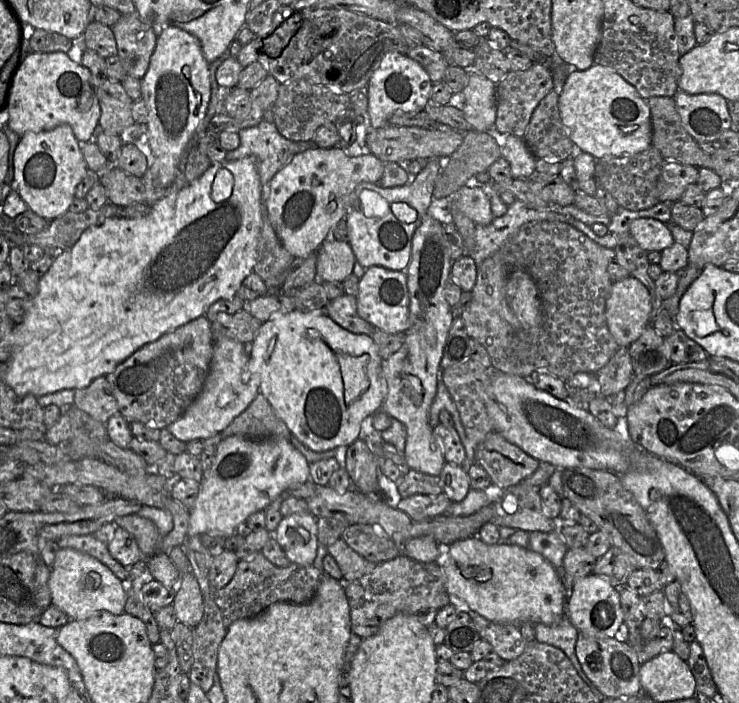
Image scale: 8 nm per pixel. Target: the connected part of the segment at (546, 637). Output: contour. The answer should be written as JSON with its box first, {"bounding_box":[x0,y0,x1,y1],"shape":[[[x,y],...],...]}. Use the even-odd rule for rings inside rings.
{"bounding_box":[534,615,591,683],"shape":[[[566,615],[556,625],[548,626],[543,623],[536,623],[534,624],[534,630],[536,641],[554,644],[552,646],[561,649],[570,659],[574,668],[578,670],[581,676],[588,683],[591,682],[582,670],[575,653],[575,645],[579,636],[579,631],[571,624]]]}

